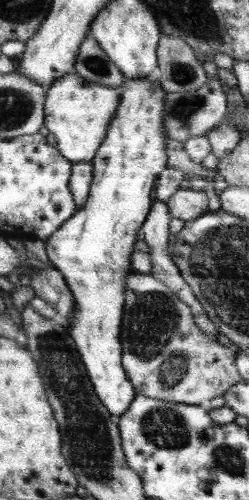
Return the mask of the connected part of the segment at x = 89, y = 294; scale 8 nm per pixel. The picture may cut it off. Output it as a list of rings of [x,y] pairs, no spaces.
[[[129,79],[125,90],[119,96],[121,98],[118,109],[111,118],[106,138],[90,161],[93,167],[93,181],[85,205],[76,209],[74,214],[44,241],[48,263],[62,275],[72,295],[73,311],[66,330],[70,333],[71,340],[74,340],[75,348],[82,358],[86,375],[98,399],[110,415],[117,417],[126,413],[136,394],[121,363],[121,325],[125,309],[126,276],[133,273],[130,262],[134,253],[133,243],[137,241],[137,229],[146,221],[146,215],[150,213],[150,207],[156,200],[154,186],[157,175],[166,167],[167,148],[161,119],[164,92],[157,79]]]

